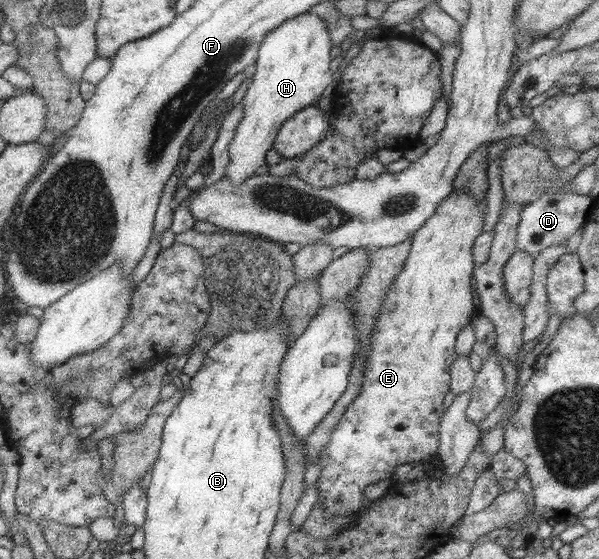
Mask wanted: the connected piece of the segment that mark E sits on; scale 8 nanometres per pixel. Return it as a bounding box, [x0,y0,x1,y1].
[314,190,485,519]

